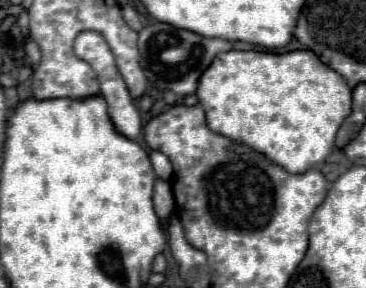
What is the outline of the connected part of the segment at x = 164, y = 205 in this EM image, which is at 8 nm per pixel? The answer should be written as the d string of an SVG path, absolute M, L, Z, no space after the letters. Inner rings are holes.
M156 178L156 182L154 182L154 210L162 224L166 224L166 218L170 216L172 208L174 208L174 196L172 196L170 182Z

